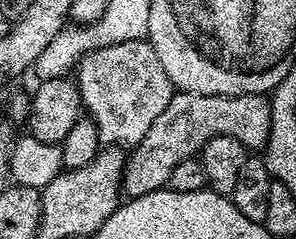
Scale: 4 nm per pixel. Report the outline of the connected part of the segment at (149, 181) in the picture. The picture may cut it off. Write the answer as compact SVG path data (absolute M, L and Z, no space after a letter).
M177 90L140 143L131 148L122 176L123 194L128 199L137 199L161 190L170 173L174 173L174 165L178 165L178 161L199 156L203 147L219 135L242 141L246 149L263 148L267 144L271 124L272 104L264 95L203 95Z

